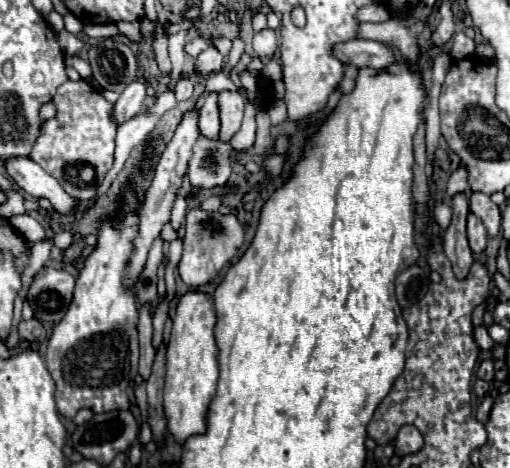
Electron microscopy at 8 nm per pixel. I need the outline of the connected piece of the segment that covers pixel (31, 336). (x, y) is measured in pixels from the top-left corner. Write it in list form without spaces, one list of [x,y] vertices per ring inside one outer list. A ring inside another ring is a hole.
[[[34,318],[28,322],[20,322],[18,332],[20,332],[20,338],[24,338],[28,342],[44,342],[46,340],[46,328]]]

